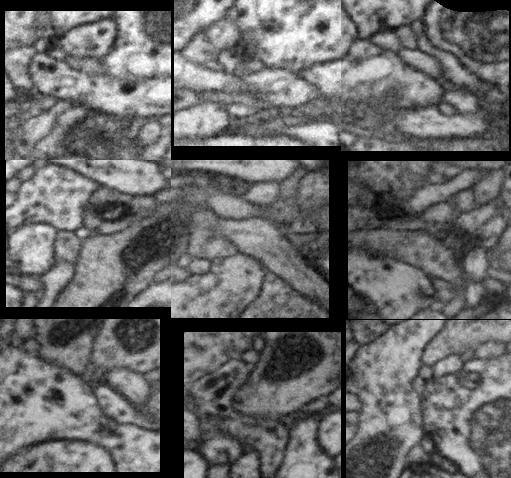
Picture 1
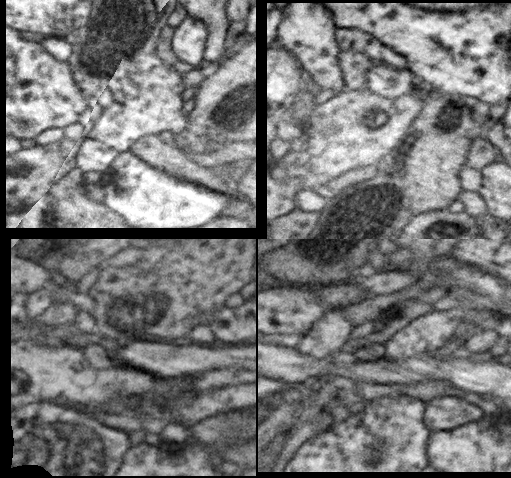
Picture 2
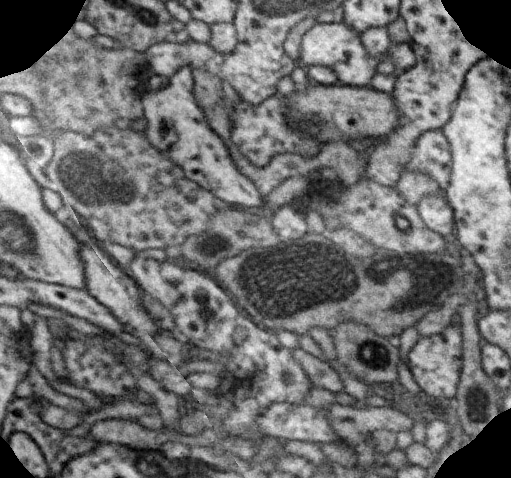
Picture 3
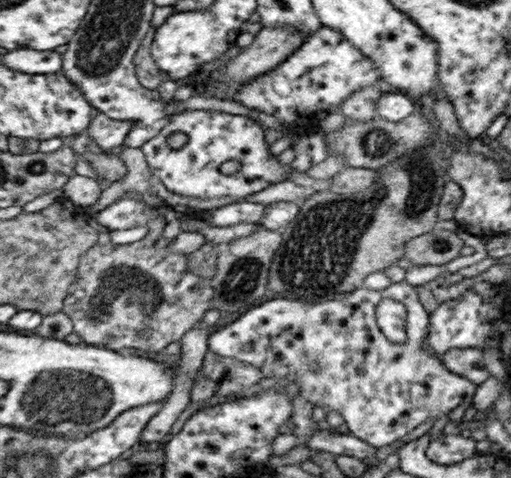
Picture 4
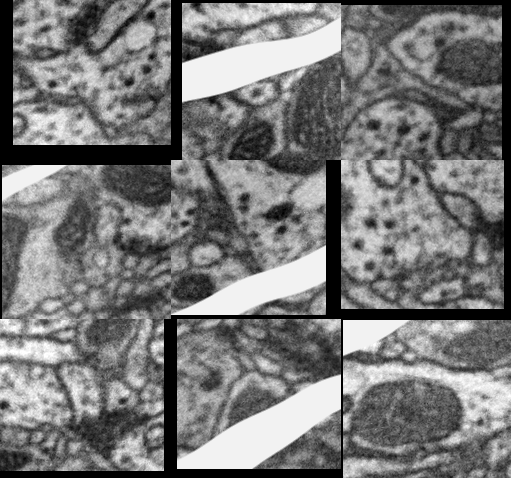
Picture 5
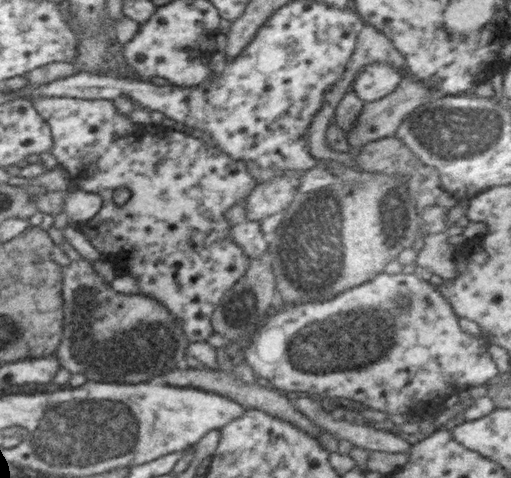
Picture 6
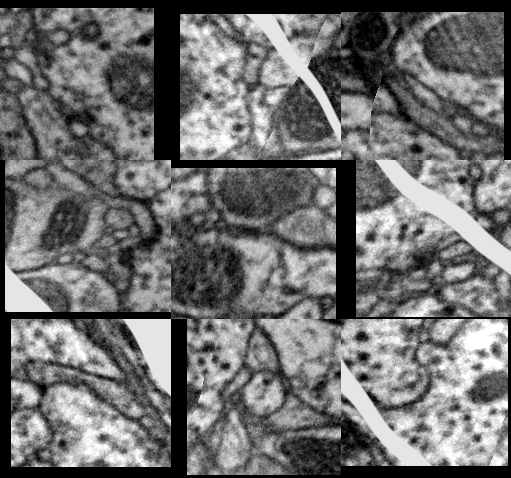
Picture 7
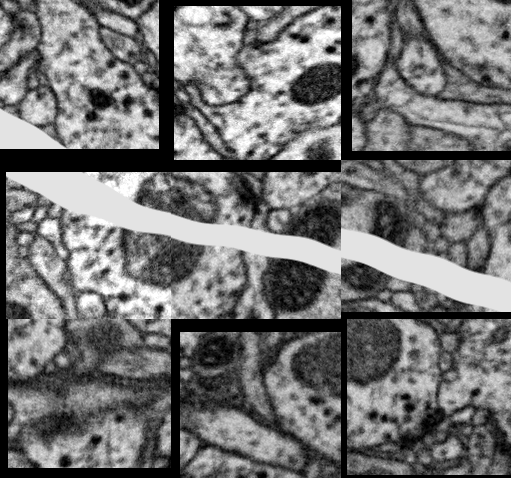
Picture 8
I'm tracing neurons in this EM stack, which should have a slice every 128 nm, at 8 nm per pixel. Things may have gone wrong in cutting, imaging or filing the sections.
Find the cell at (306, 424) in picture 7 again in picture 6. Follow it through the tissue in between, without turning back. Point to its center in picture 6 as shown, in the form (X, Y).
(382, 119)

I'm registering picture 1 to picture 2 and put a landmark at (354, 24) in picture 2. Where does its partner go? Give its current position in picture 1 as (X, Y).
(144, 431)

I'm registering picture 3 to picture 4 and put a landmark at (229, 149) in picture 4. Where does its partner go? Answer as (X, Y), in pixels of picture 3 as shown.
(288, 145)

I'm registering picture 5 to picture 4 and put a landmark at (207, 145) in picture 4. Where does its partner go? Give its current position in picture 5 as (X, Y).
(46, 131)

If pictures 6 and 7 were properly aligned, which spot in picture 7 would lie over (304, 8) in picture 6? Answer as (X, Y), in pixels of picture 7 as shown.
(199, 329)

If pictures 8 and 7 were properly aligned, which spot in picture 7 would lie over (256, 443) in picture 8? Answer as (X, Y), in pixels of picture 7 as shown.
(402, 115)

